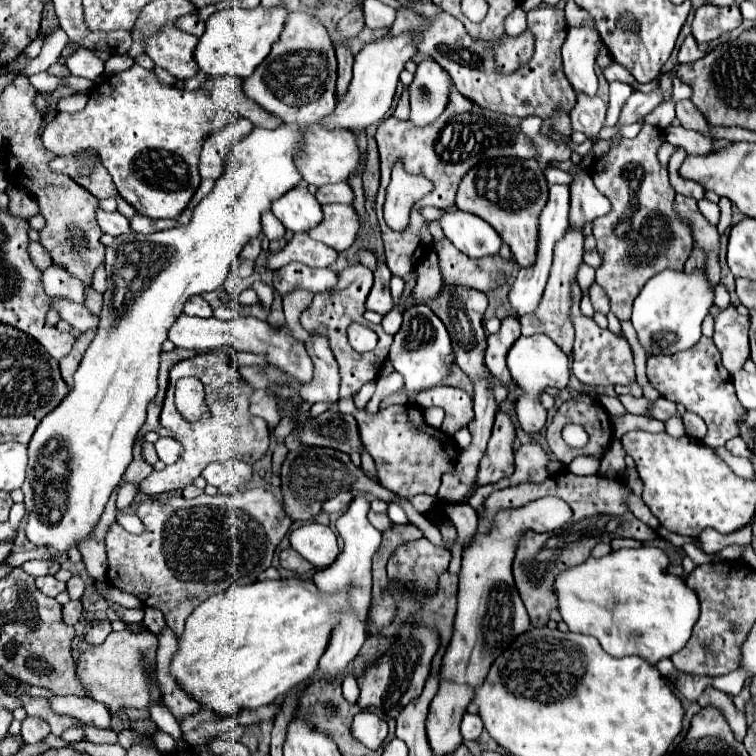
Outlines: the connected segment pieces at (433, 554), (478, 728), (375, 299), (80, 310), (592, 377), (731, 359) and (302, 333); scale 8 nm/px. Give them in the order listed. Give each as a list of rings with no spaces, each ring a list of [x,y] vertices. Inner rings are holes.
[[[426,537],[404,543],[388,561],[388,577],[404,581],[408,587],[434,593],[438,577],[448,569],[450,551],[432,545]]]
[[[466,713],[462,719],[462,737],[464,739],[478,739],[482,733],[482,719],[478,715]]]
[[[378,263],[378,269],[374,271],[374,287],[368,295],[366,301],[366,309],[376,311],[380,315],[386,315],[392,311],[394,301],[390,295],[390,269],[386,267],[386,263]]]
[[[52,299],[52,307],[58,309],[60,317],[64,321],[68,321],[74,329],[78,331],[88,331],[88,329],[96,329],[98,323],[100,323],[100,317],[98,315],[92,315],[90,309],[86,305],[80,305],[80,303],[72,303],[72,301],[58,301],[58,299]]]
[[[572,287],[572,323],[576,329],[576,341],[574,341],[574,351],[572,351],[572,371],[578,377],[580,383],[590,385],[590,387],[606,387],[606,385],[630,385],[636,381],[634,377],[634,361],[632,361],[632,351],[630,345],[624,337],[616,337],[608,329],[600,329],[594,319],[586,319],[578,305],[580,305],[580,287]]]
[[[732,305],[720,311],[720,315],[716,317],[714,343],[722,355],[722,365],[728,369],[728,373],[740,371],[750,357],[748,327],[748,317],[742,317]]]
[[[294,291],[292,295],[284,297],[284,315],[286,315],[286,325],[290,329],[290,333],[296,335],[298,341],[306,343],[306,335],[308,331],[302,329],[302,325],[298,323],[300,319],[300,313],[310,305],[312,301],[312,295],[308,291]]]

